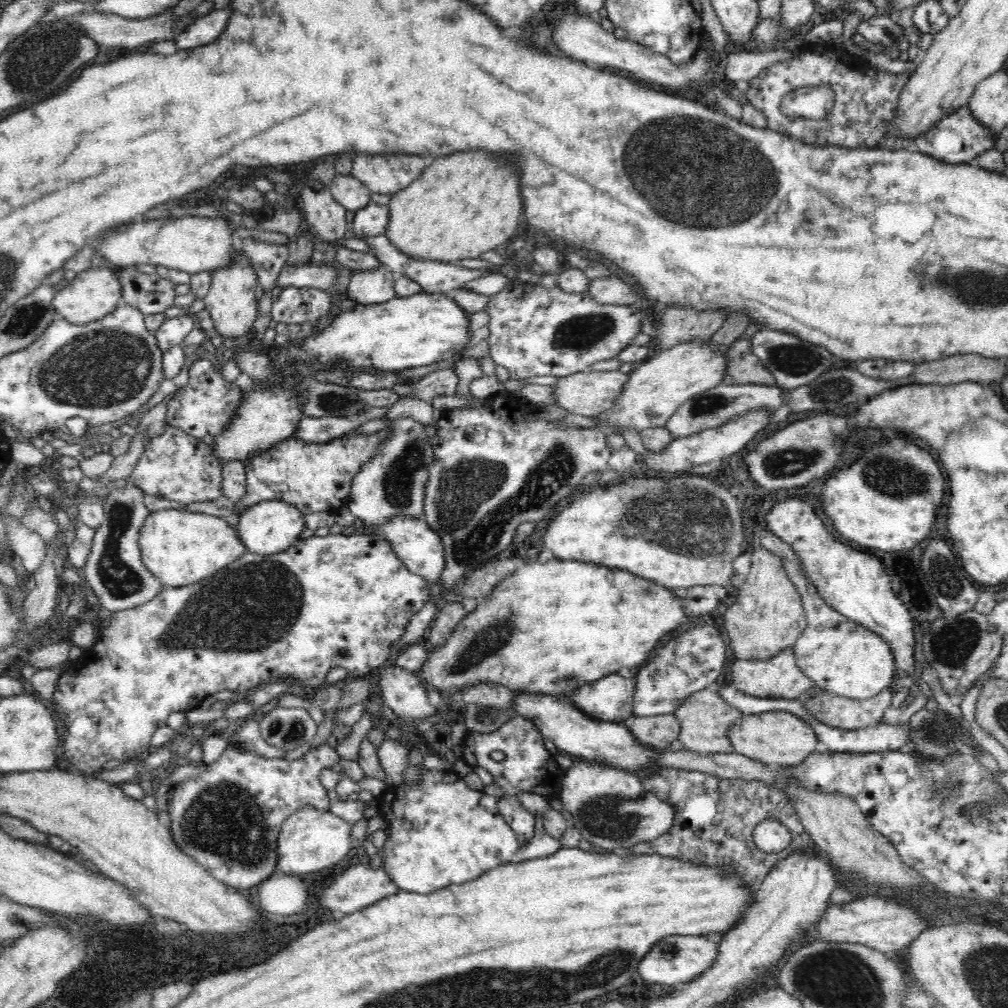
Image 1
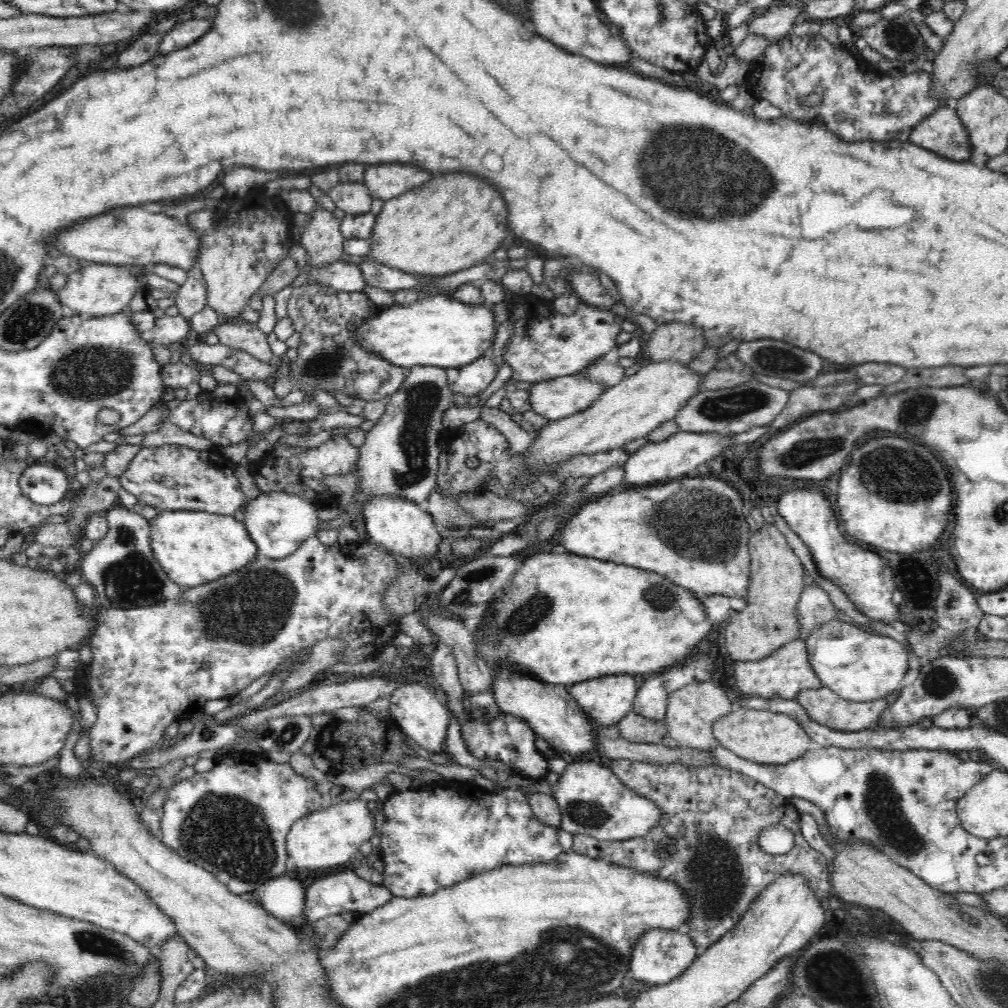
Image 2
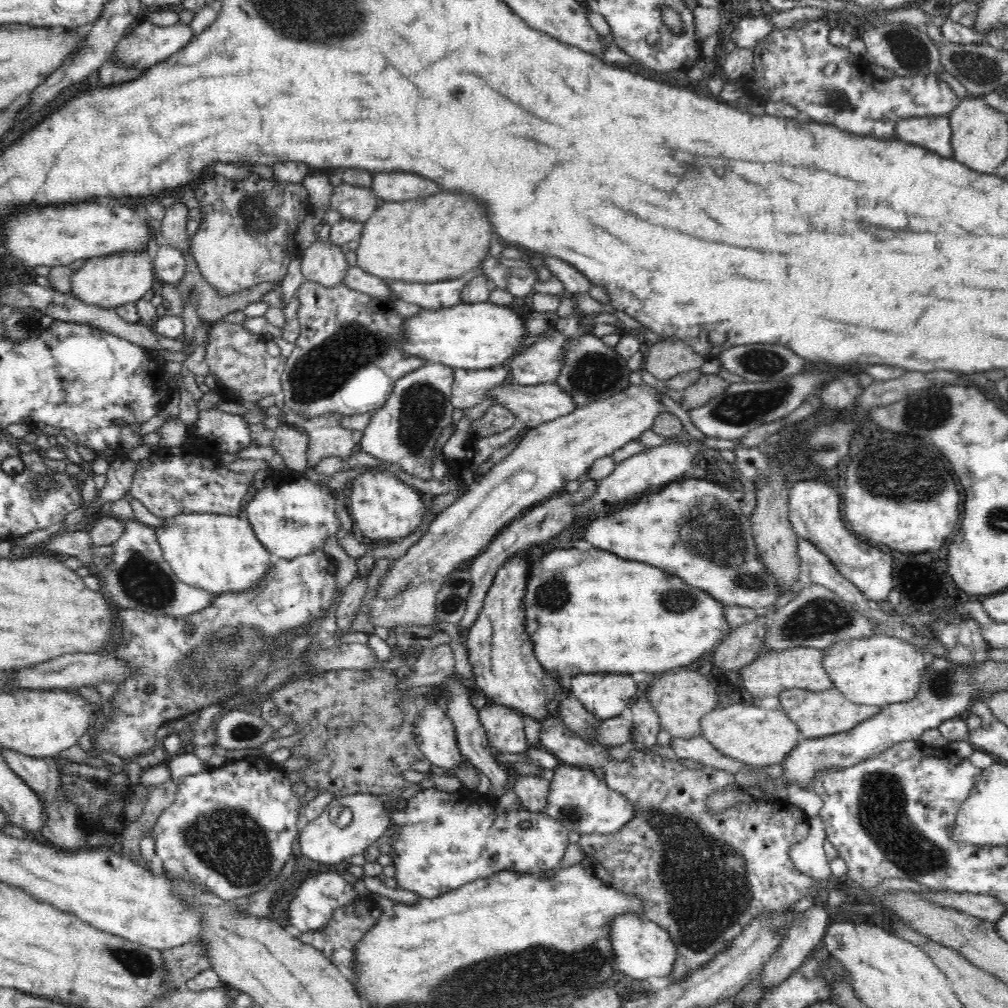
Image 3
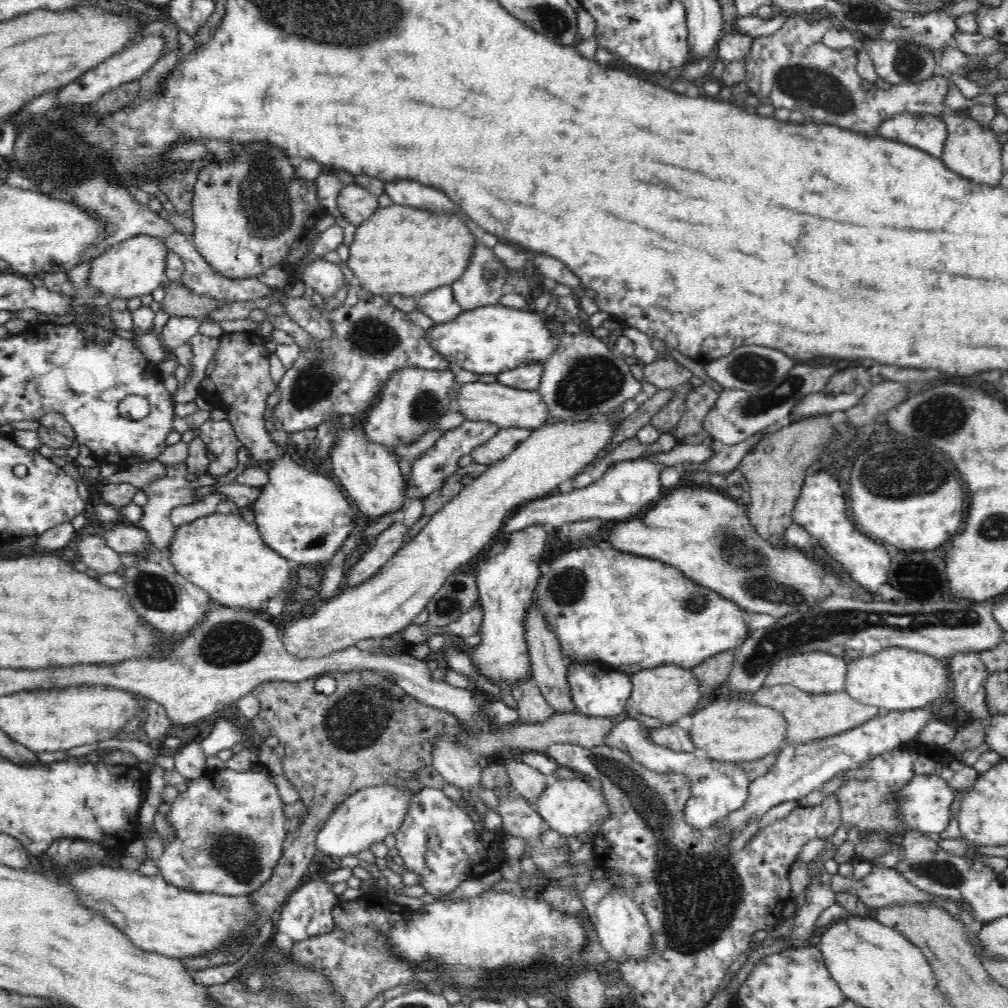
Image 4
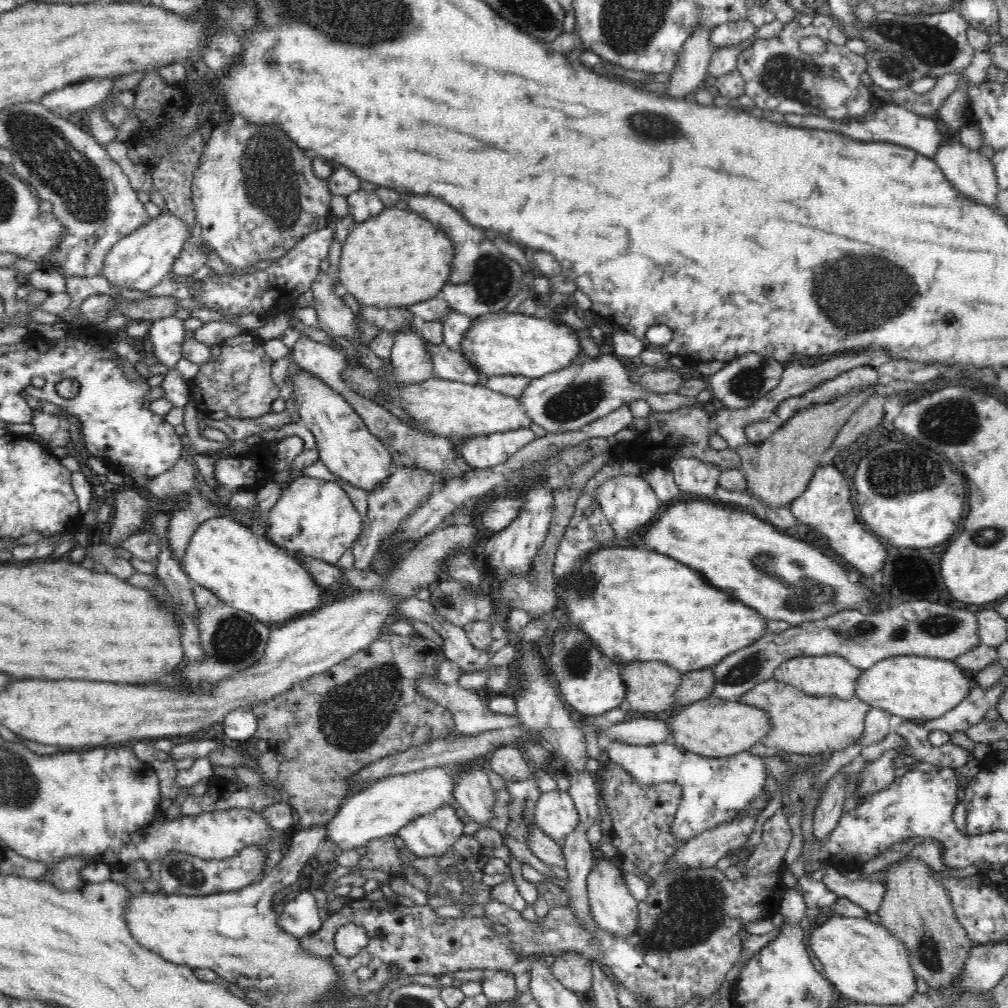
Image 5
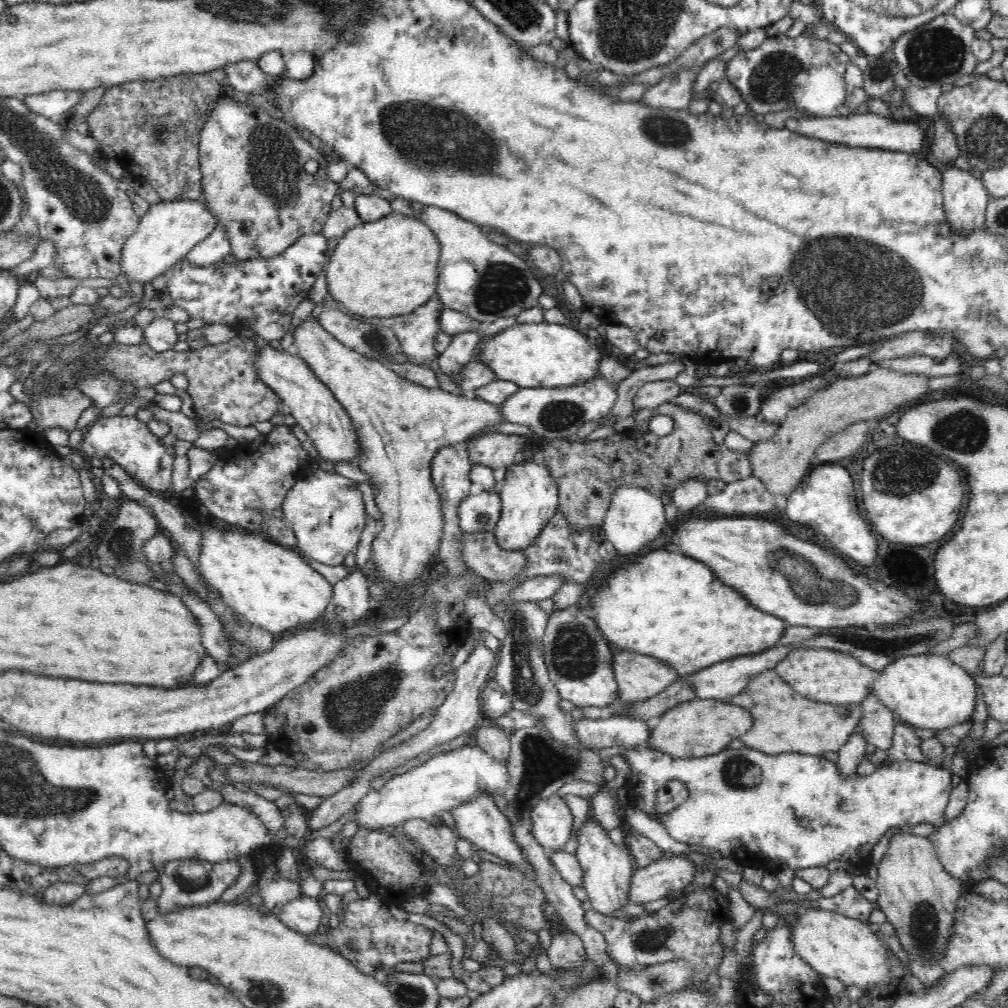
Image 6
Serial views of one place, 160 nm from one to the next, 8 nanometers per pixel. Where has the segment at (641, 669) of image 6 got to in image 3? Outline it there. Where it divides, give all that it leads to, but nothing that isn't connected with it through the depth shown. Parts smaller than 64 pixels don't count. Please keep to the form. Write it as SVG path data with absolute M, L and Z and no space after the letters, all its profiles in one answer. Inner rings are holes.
M682 668L656 676L643 694L658 713L661 727L672 737L689 739L701 735L701 718L718 706L718 695L704 674L694 669Z

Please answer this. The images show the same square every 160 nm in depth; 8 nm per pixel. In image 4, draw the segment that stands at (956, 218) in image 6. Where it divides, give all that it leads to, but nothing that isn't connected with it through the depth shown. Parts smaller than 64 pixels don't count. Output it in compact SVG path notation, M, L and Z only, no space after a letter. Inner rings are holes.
M946 109L936 117L947 124L949 132L941 154L941 161L956 174L961 174L978 185L998 187L1004 176L1001 151L1004 138L991 128L982 128L969 116L958 116L956 111L951 109Z

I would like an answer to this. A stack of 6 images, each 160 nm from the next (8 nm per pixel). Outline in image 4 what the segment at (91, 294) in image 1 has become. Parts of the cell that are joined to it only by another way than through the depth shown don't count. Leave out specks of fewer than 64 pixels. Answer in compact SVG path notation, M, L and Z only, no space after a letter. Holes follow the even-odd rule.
M136 235L132 238L123 240L118 244L112 245L106 252L94 258L90 268L90 280L88 286L97 288L101 292L100 296L106 296L109 299L114 297L129 300L135 296L144 296L144 294L152 294L156 288L160 288L162 284L167 282L167 276L164 274L166 270L166 258L168 258L168 247L164 240L150 235Z

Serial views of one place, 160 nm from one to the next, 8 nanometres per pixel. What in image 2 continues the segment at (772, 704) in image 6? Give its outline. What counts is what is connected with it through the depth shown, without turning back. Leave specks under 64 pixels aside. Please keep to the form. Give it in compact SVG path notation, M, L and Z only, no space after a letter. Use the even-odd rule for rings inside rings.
M826 687L801 690L795 699L812 720L840 732L856 732L871 728L887 707L884 698L870 702L854 702L839 697Z

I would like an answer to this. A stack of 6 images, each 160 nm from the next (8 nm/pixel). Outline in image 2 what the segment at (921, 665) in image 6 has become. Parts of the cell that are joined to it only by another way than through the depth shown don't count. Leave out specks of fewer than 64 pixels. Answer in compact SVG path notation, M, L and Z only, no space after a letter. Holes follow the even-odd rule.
M830 621L805 639L808 661L823 687L854 702L870 702L894 695L909 679L908 649L886 635L870 633L853 624Z

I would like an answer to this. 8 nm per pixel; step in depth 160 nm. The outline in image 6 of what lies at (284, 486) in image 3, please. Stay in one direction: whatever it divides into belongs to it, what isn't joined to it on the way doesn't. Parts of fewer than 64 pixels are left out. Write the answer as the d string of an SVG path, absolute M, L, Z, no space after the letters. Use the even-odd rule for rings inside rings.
M319 469L306 471L288 490L282 502L282 513L284 521L292 524L299 552L330 566L342 564L350 552L357 550L368 516L358 483L341 474Z

